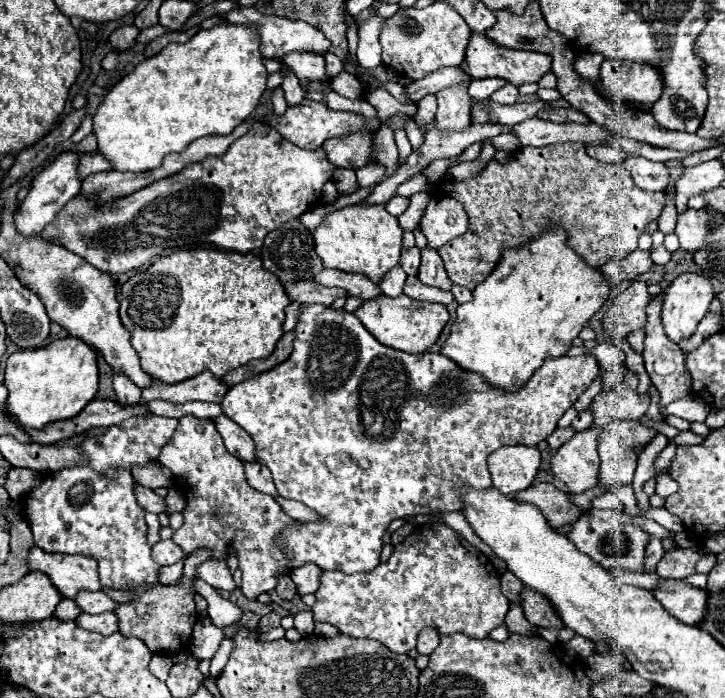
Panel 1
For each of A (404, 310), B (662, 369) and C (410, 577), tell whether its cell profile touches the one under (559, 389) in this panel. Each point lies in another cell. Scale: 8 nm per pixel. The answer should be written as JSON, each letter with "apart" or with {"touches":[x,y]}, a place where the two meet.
{"A":{"touches":[381,342]},"B":"apart","C":{"touches":[351,573]}}

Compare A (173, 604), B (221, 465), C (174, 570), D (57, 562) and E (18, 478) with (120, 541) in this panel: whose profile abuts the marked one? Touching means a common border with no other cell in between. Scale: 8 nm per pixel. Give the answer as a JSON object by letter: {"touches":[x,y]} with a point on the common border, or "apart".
{"A":{"touches":[145,588]},"B":{"touches":[169,440]},"C":{"touches":[158,575]},"D":{"touches":[74,554]},"E":{"touches":[34,486]}}

